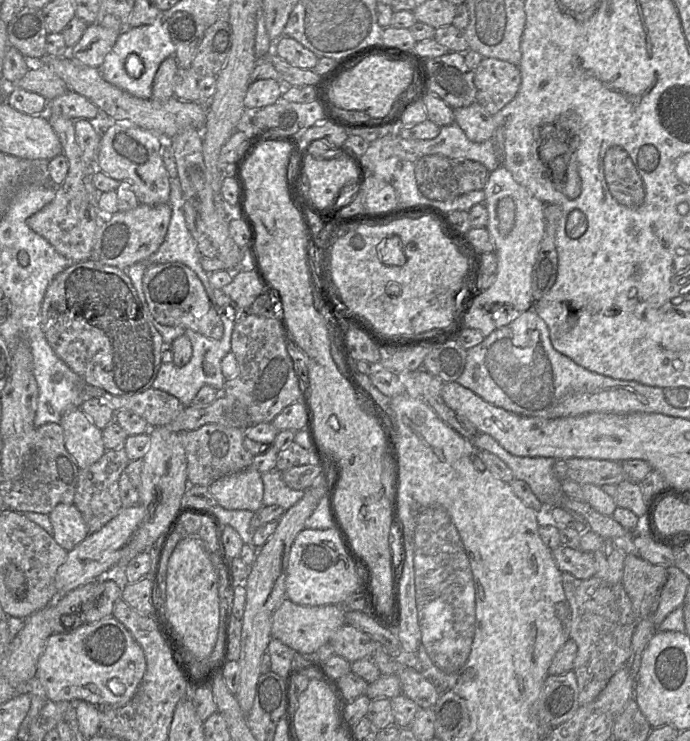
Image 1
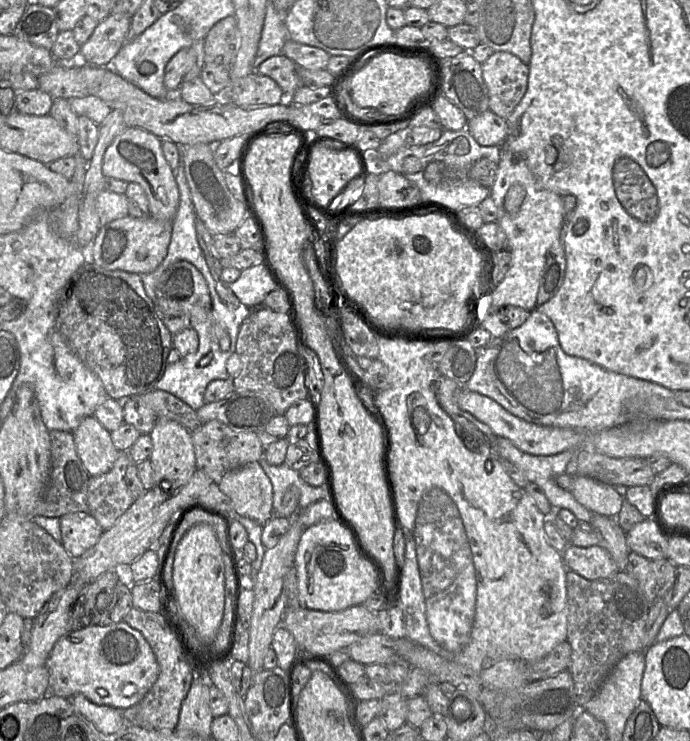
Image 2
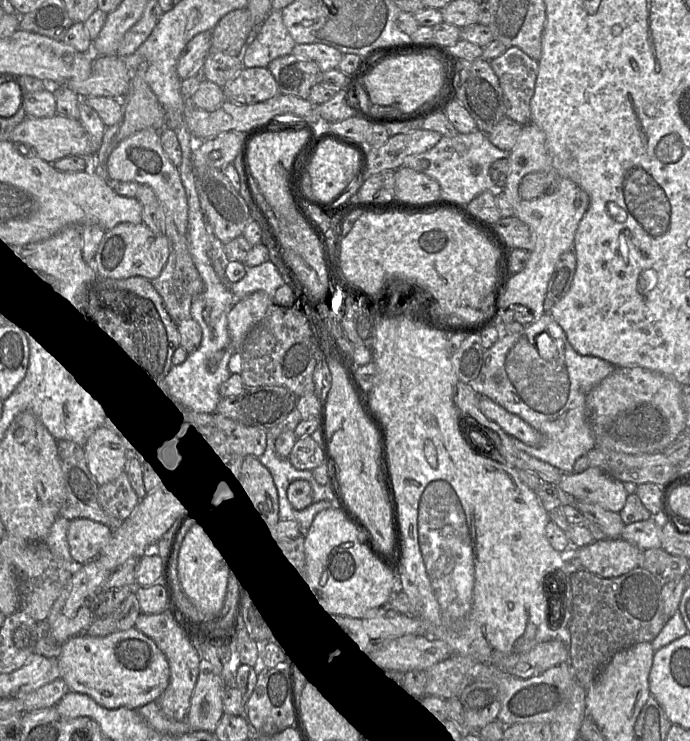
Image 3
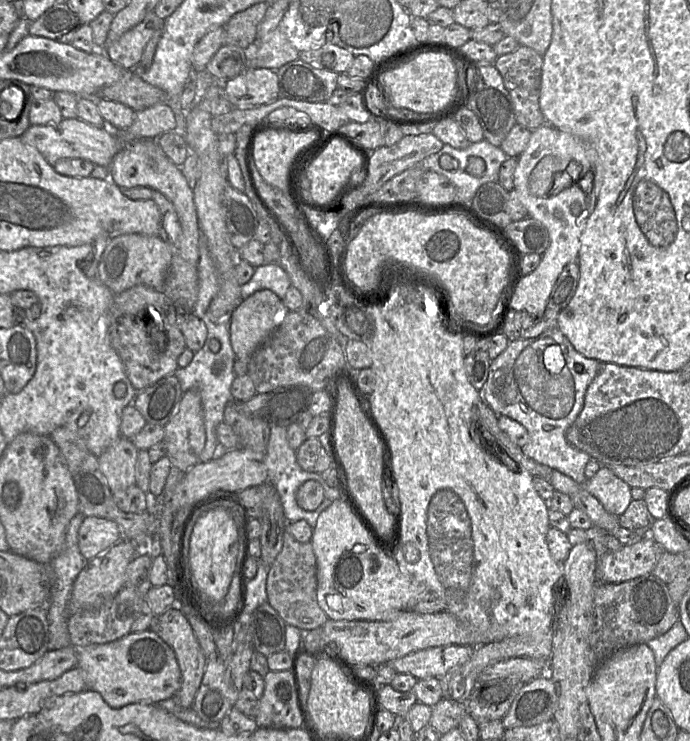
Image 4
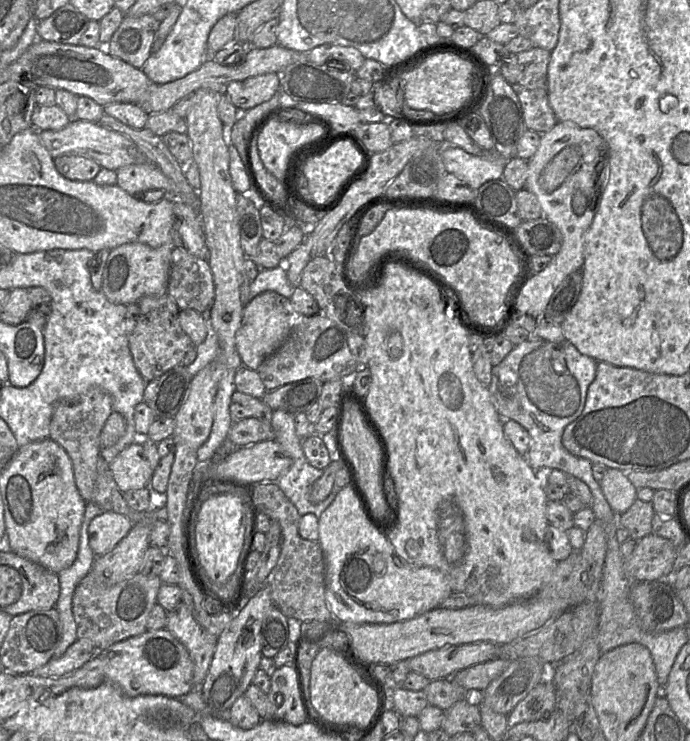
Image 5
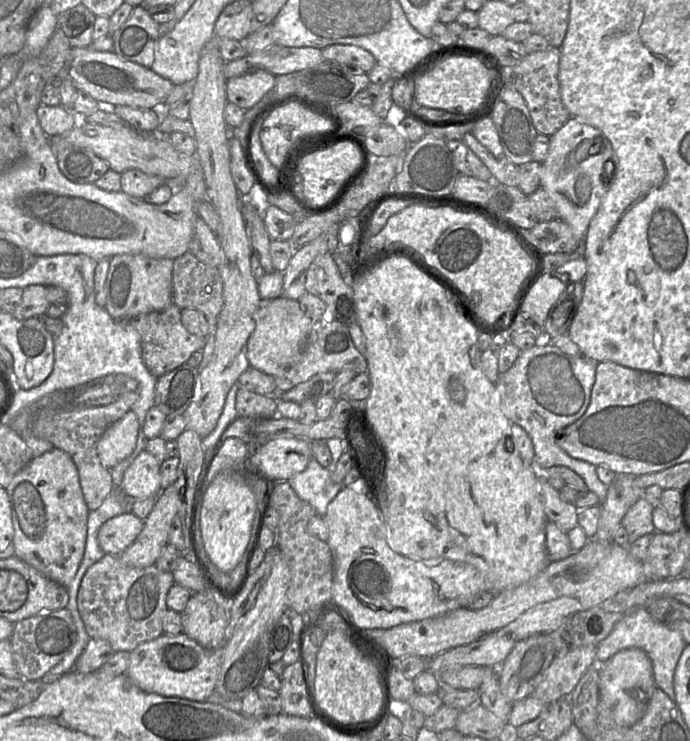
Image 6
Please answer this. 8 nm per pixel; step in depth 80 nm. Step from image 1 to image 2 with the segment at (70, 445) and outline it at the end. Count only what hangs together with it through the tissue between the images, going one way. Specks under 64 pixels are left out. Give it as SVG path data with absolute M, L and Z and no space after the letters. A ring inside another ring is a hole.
M94 416L85 417L73 431L76 451L90 477L107 473L116 461L119 450L113 445L108 431Z

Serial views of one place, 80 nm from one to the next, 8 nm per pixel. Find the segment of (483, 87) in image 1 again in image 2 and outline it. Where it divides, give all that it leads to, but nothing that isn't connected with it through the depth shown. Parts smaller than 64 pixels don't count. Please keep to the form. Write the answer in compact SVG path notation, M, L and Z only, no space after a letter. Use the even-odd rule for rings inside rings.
M494 52L482 64L482 76L489 94L489 110L506 120L524 97L529 67L508 52Z

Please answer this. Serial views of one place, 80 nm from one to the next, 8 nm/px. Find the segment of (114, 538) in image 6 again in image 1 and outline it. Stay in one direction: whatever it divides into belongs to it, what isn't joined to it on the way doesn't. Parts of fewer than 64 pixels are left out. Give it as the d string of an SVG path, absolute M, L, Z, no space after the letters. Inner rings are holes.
M58 504L48 517L53 527L51 536L67 552L90 534L81 513L74 505Z

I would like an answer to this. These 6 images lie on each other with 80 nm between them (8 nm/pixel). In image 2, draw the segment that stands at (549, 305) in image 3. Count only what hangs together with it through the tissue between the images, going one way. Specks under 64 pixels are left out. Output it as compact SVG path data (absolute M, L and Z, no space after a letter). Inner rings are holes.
M557 241L549 249L545 266L543 268L539 290L537 294L537 306L549 301L561 287L566 271L566 256L561 241Z

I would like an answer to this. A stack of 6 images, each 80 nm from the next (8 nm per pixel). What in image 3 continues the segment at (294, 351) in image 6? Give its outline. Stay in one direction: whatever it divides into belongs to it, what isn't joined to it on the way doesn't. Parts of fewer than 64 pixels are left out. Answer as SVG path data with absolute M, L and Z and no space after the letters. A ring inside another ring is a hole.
M255 291L236 301L227 318L231 343L236 352L240 351L248 333L262 320L273 304L273 298L264 291Z

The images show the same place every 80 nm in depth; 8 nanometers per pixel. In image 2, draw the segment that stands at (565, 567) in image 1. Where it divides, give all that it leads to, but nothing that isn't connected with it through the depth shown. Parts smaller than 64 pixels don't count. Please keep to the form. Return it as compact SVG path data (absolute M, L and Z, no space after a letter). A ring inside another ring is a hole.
M569 544L562 558L567 570L589 580L608 578L619 572L609 552L599 544L586 548Z

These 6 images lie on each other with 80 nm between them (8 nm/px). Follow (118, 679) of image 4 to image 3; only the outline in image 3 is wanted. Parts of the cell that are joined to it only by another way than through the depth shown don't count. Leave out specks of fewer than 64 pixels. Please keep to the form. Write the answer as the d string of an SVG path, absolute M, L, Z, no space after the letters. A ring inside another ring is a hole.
M130 628L118 631L105 637L92 637L86 633L74 636L62 645L57 658L60 677L66 683L70 692L85 694L97 704L107 709L138 708L156 701L168 686L170 670L164 654L154 641L138 631Z

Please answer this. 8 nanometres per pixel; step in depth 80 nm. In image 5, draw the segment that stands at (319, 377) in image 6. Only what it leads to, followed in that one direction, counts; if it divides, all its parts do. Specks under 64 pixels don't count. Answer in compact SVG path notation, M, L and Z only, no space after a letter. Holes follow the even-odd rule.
M306 378L266 391L261 399L273 411L282 410L295 416L317 402L323 384L321 380Z

